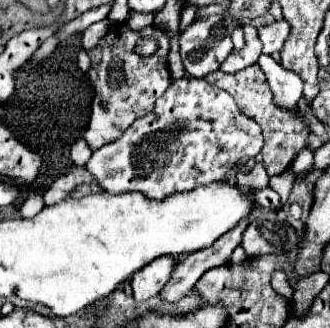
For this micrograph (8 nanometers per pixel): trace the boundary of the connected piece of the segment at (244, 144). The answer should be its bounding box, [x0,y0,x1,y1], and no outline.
[86,78,264,200]

